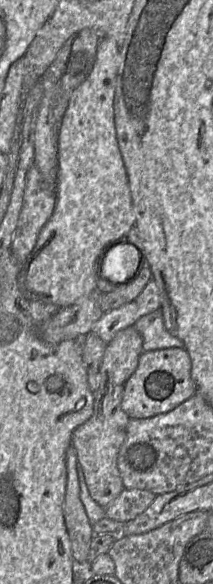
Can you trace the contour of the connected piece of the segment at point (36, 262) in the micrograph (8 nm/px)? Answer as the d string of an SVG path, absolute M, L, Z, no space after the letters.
M102 37L92 71L70 98L59 132L55 209L41 229L35 248L21 266L18 275L19 289L26 298L52 303L60 309L71 306L81 298L97 295L97 277L102 255L135 226L129 181L118 147L114 121L119 54L117 42L113 38Z

